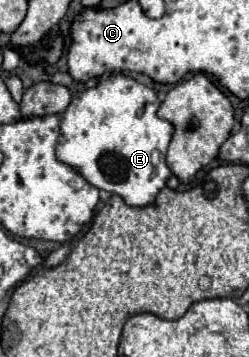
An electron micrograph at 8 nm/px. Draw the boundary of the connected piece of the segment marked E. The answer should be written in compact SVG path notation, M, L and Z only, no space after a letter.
M114 74L98 86L88 88L72 96L70 106L62 114L60 138L56 144L56 158L72 168L76 168L92 186L118 194L130 206L148 206L156 200L158 192L166 186L166 180L172 176L172 170L166 164L166 150L174 134L174 126L168 120L158 118L160 100L156 92L134 80L128 74Z

